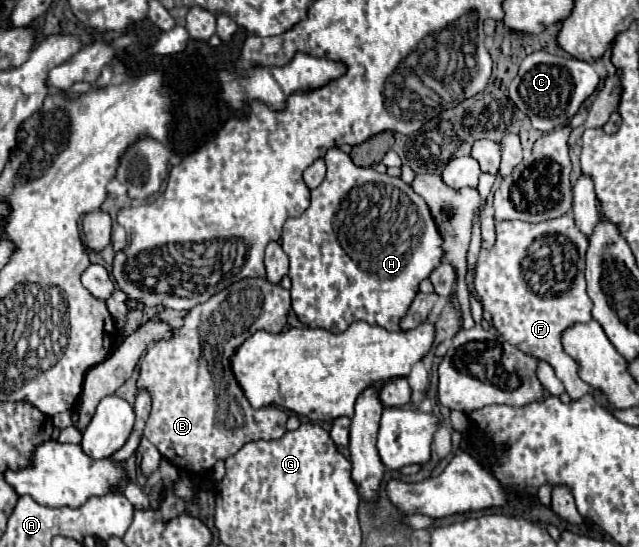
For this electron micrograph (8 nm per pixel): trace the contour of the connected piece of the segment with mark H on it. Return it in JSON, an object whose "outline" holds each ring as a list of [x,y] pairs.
{"outline":[[[333,147],[325,153],[325,163],[327,163],[327,175],[325,175],[325,181],[311,191],[311,205],[307,207],[307,211],[299,217],[293,217],[289,219],[285,225],[283,225],[283,235],[281,235],[281,245],[283,245],[283,251],[287,253],[289,257],[289,277],[291,277],[291,307],[297,315],[297,319],[307,325],[307,327],[321,327],[321,329],[327,329],[331,333],[343,333],[351,323],[355,321],[365,321],[369,325],[377,325],[377,327],[383,327],[387,331],[395,331],[399,329],[399,321],[401,317],[407,313],[413,297],[417,295],[419,291],[419,283],[423,279],[427,279],[431,275],[431,271],[443,261],[443,237],[441,237],[441,231],[427,207],[427,203],[411,189],[411,185],[403,183],[401,177],[389,177],[389,175],[381,175],[377,173],[373,167],[357,167],[349,155],[345,155],[341,149]]]}

